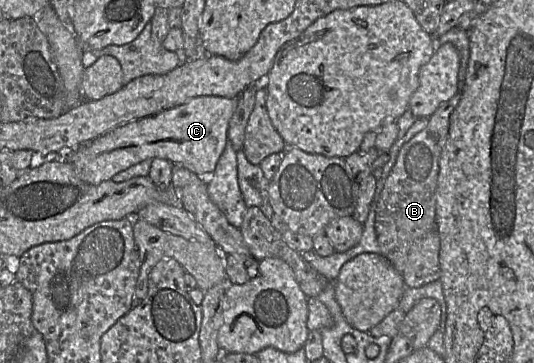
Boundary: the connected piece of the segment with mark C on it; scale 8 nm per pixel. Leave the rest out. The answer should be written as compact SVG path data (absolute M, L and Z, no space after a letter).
M200 96L192 98L184 104L117 127L93 141L67 152L70 153L67 157L56 155L53 158L66 158L74 167L76 175L90 185L98 185L103 181L110 180L115 174L146 159L154 158L164 159L174 166L184 167L202 179L210 178L228 143L229 124L237 105L238 97Z

